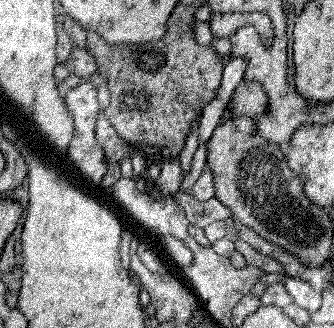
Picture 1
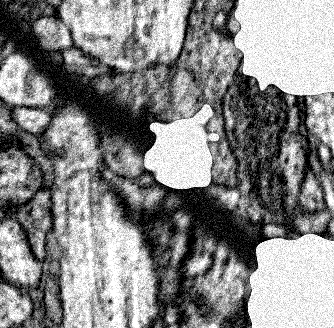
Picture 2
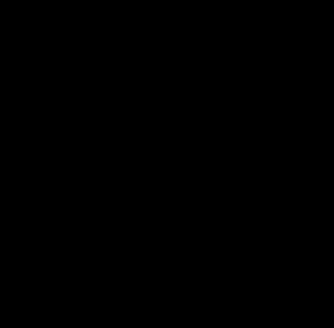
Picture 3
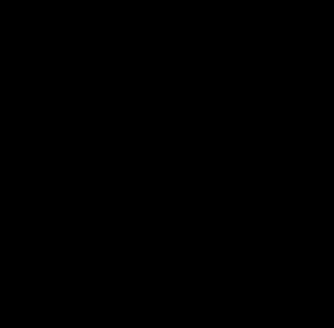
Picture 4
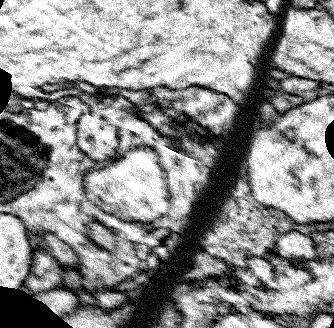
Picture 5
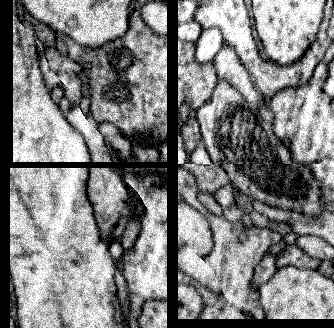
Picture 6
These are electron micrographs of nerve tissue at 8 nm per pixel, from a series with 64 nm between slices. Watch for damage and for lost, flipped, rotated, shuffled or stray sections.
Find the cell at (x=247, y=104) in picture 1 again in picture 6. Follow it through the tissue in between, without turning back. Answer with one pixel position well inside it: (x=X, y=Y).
(x=229, y=68)

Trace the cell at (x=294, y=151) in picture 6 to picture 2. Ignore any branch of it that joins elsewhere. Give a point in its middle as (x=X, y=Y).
(x=331, y=117)

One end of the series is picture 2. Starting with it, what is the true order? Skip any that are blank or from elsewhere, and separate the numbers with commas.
2, 5, 6, 1

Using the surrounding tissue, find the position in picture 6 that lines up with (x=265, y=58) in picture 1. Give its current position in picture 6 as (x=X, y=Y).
(x=232, y=36)

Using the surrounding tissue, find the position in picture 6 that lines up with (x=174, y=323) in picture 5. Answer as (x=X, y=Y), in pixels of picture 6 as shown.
(x=295, y=85)

